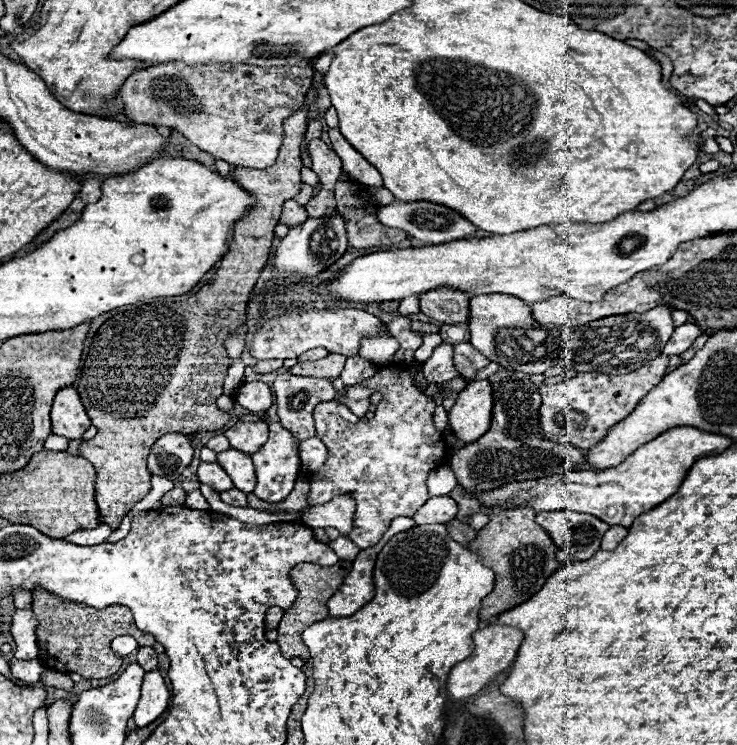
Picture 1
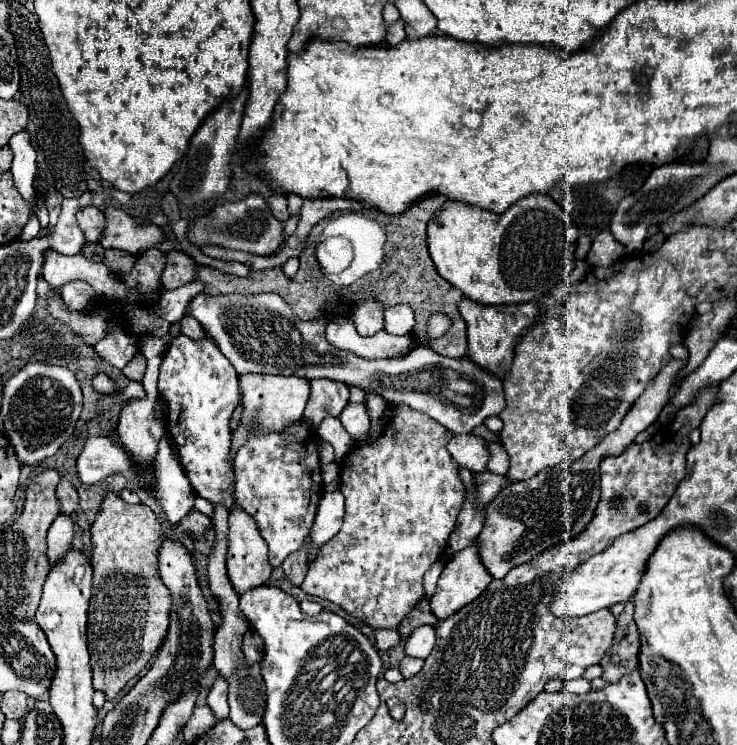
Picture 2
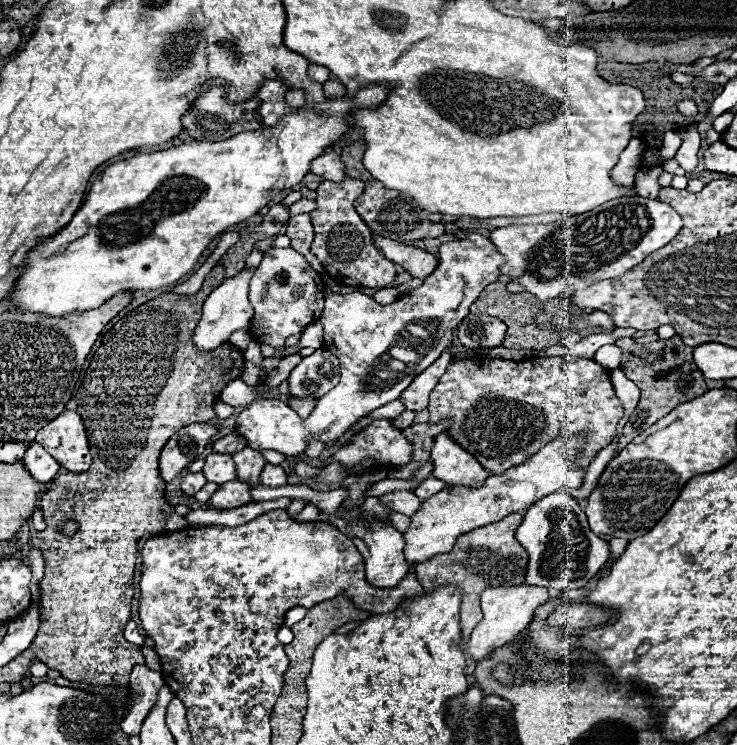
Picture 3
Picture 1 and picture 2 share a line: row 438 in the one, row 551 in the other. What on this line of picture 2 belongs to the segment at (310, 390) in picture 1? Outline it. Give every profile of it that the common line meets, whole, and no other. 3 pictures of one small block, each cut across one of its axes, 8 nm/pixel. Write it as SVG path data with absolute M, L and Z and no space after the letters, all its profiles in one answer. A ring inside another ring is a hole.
M310 540L304 544L302 550L294 552L292 556L288 556L288 558L282 562L282 570L284 570L286 578L288 578L292 584L296 584L296 586L300 586L300 582L304 580L306 570L308 570L308 566L306 566L306 552L308 552L308 546L310 546Z

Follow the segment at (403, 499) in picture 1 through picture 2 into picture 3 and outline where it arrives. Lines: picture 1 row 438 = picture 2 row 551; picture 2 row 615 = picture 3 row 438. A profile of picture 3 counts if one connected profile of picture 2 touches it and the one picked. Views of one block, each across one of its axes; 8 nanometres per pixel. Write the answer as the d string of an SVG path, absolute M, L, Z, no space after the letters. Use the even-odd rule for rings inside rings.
M382 418L382 420L372 420L370 426L366 426L362 432L354 434L350 442L346 442L344 446L340 446L340 450L326 458L326 460L320 460L320 458L302 458L302 462L314 466L314 468L326 468L328 464L334 464L334 462L340 462L342 466L346 466L348 470L350 468L358 468L366 458L372 458L374 460L374 466L386 466L386 468L396 468L396 466L404 466L404 464L410 464L412 462L412 442L408 438L402 436L402 430L394 428L390 424L390 420Z

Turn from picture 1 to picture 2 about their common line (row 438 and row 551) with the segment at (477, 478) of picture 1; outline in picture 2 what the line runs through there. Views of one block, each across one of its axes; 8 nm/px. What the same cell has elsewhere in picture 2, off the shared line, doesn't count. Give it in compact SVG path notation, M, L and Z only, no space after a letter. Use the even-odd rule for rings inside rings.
M672 358L672 364L666 364L660 370L660 376L652 380L652 384L644 390L644 396L636 398L636 404L632 404L620 428L604 436L604 440L590 448L584 458L572 462L570 466L546 468L530 480L508 484L492 498L492 502L486 506L484 528L476 538L480 560L492 578L506 576L510 568L530 562L544 550L568 542L576 538L578 532L588 528L596 512L596 504L600 502L600 462L612 454L620 454L642 430L656 422L658 412L670 398L670 386L678 378L684 364L686 360Z

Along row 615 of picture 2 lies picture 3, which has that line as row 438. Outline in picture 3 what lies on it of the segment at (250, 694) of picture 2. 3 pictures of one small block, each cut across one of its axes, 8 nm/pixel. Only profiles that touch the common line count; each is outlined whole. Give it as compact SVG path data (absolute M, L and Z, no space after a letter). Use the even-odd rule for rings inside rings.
M228 434L224 438L220 438L218 442L214 442L214 452L218 454L234 454L238 450L242 450L246 444L244 444L244 438L240 434Z

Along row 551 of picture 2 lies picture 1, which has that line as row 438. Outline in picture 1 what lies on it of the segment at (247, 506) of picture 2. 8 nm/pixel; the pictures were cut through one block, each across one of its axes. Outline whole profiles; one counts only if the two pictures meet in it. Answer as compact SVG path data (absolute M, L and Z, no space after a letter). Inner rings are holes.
M268 422L268 426L270 426L268 442L258 452L252 454L252 462L256 466L256 476L258 476L258 482L252 494L256 494L264 502L284 502L292 492L298 472L302 468L300 440L296 440L292 432L288 432L280 422Z

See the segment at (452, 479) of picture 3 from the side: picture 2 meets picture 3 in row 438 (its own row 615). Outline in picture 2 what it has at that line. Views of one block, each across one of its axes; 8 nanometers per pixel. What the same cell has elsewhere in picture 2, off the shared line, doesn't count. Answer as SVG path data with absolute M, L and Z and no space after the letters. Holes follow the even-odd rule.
M472 544L470 548L464 548L460 550L442 570L440 574L440 580L438 580L438 588L436 588L436 594L430 598L430 608L434 612L434 616L438 620L446 620L448 616L456 614L460 608L464 608L466 604L470 604L472 600L476 600L486 588L488 584L492 582L492 578L488 578L488 572L486 568L482 566L480 562L480 556L478 556L478 548Z

